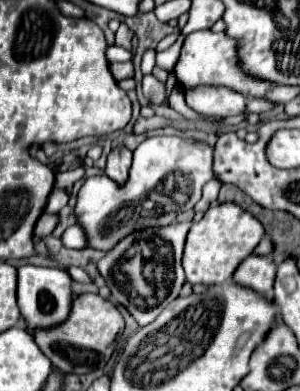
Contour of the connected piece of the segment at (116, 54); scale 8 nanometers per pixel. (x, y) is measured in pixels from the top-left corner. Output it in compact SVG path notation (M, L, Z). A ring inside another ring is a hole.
M109 45L106 51L109 63L126 62L133 58L132 52L116 45Z

